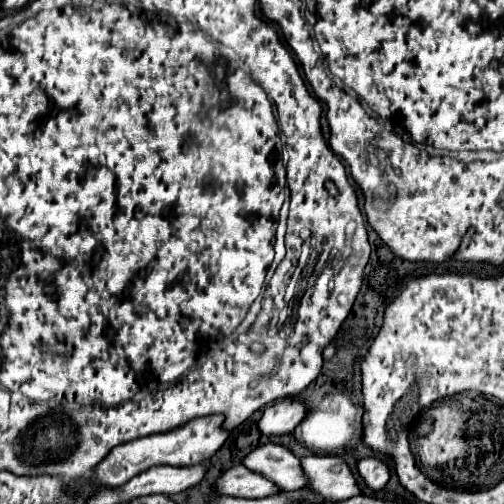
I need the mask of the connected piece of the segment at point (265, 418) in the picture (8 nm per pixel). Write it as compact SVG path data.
M284 399L280 403L266 407L266 411L258 423L258 429L264 435L292 433L296 429L296 425L306 417L306 413L308 413L308 407L304 401Z

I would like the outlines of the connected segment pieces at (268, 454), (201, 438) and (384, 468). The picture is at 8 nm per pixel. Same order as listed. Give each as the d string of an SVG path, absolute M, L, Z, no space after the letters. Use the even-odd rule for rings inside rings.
M266 443L262 447L256 447L246 459L244 465L252 471L262 473L276 485L280 485L286 491L302 489L306 487L306 475L302 473L300 459L284 445Z
M200 417L198 421L190 421L190 425L182 425L182 429L174 429L174 433L158 433L154 437L140 437L138 441L130 441L130 445L118 445L102 465L94 469L92 483L120 487L130 481L134 475L154 467L154 465L196 465L208 461L228 439L230 433L222 429L222 417Z
M364 457L358 461L358 471L362 475L362 479L366 481L366 485L374 491L382 489L388 479L390 479L390 467L388 463L380 461L378 457Z

